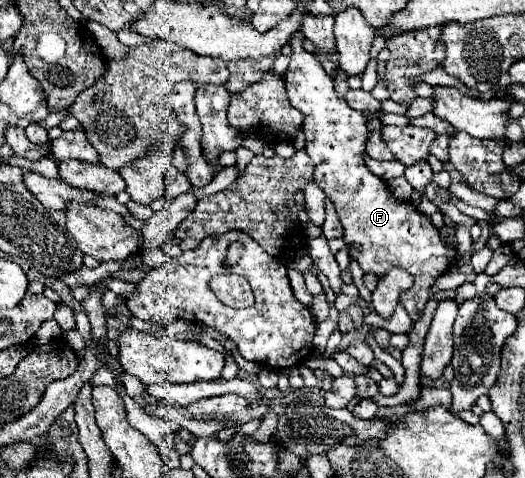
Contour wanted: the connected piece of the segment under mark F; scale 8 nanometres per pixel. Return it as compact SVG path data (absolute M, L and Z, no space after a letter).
M296 33L290 41L292 57L284 75L286 93L298 111L304 115L302 129L306 133L306 151L316 163L314 181L334 203L336 213L344 225L344 241L352 259L358 261L364 273L384 277L392 267L400 267L414 275L414 287L400 295L402 307L412 321L418 321L422 309L430 301L430 287L440 275L456 263L456 251L446 245L440 231L432 225L430 217L420 213L412 203L398 201L384 179L376 177L366 167L366 119L362 111L350 109L344 97L334 91L334 81L326 75L314 53L302 49L304 35Z

